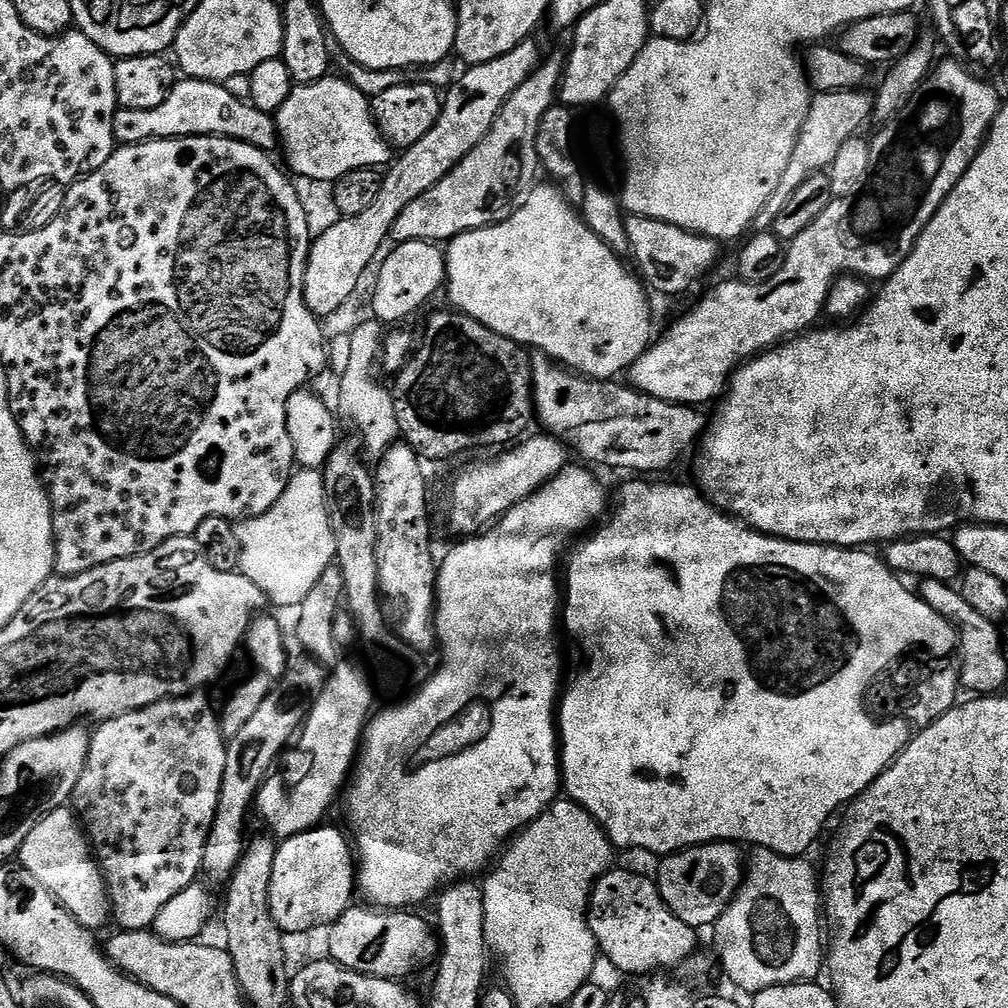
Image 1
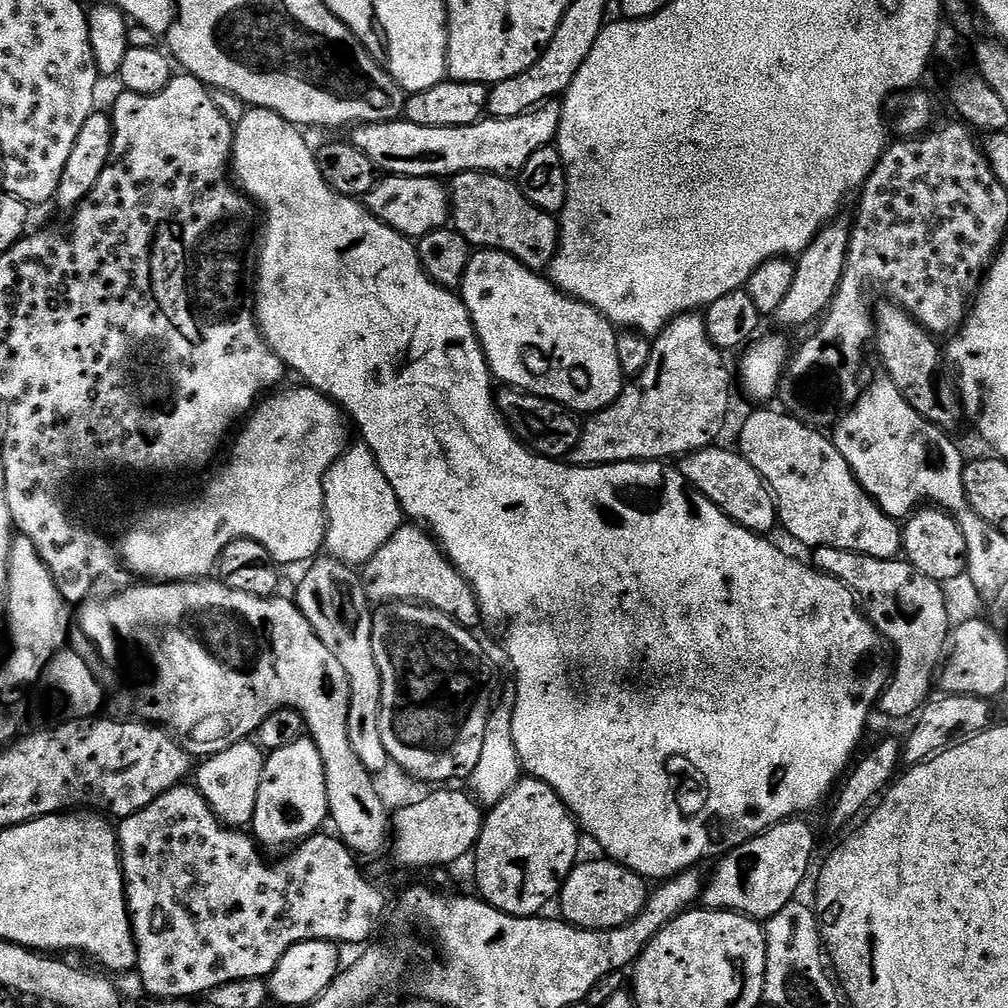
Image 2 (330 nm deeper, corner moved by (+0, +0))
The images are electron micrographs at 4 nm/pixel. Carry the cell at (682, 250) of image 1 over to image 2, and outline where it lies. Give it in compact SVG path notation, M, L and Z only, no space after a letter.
M460 172L451 177L450 224L473 249L505 252L533 272L543 273L560 246L557 217L530 202L519 183L489 172Z

